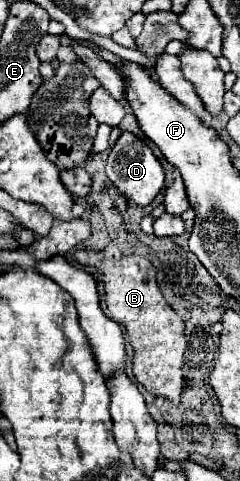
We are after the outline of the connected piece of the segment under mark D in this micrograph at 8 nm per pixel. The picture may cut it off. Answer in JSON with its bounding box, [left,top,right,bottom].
[105,132,165,206]

